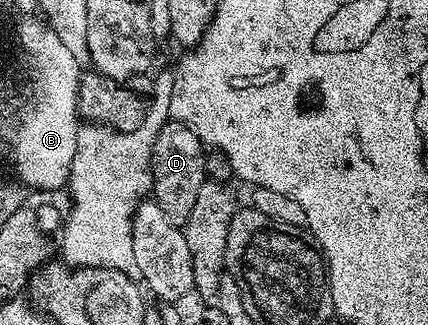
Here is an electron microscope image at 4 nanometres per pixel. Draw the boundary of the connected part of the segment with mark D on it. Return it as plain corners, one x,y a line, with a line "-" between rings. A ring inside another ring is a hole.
168,119
161,126
151,151
151,192
157,206
161,206
161,210
165,210
175,224
186,224
197,203
197,190
201,190
208,179
203,141
180,120

